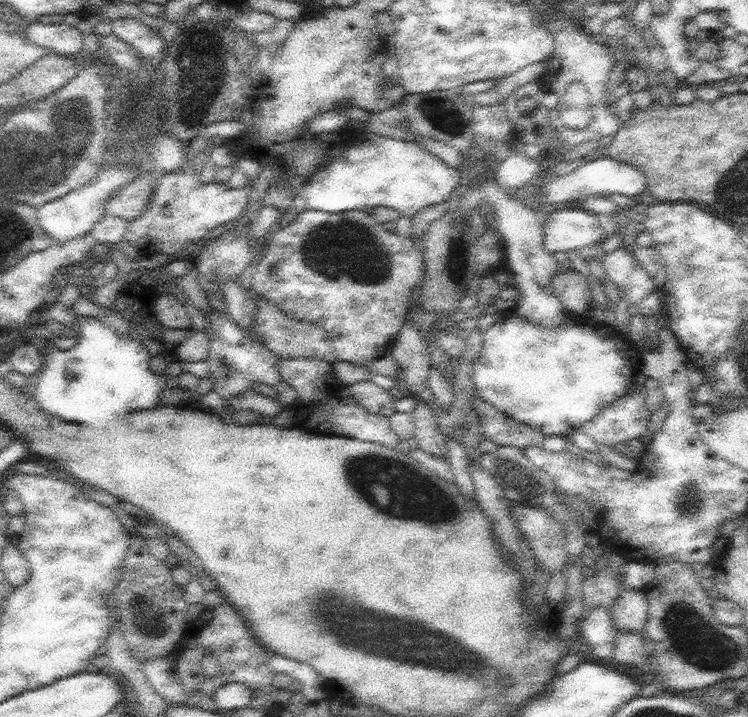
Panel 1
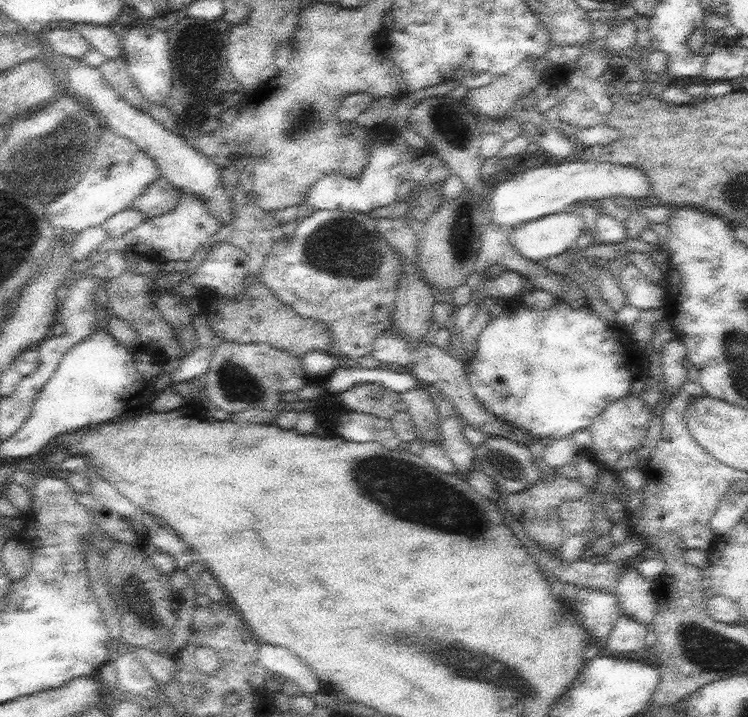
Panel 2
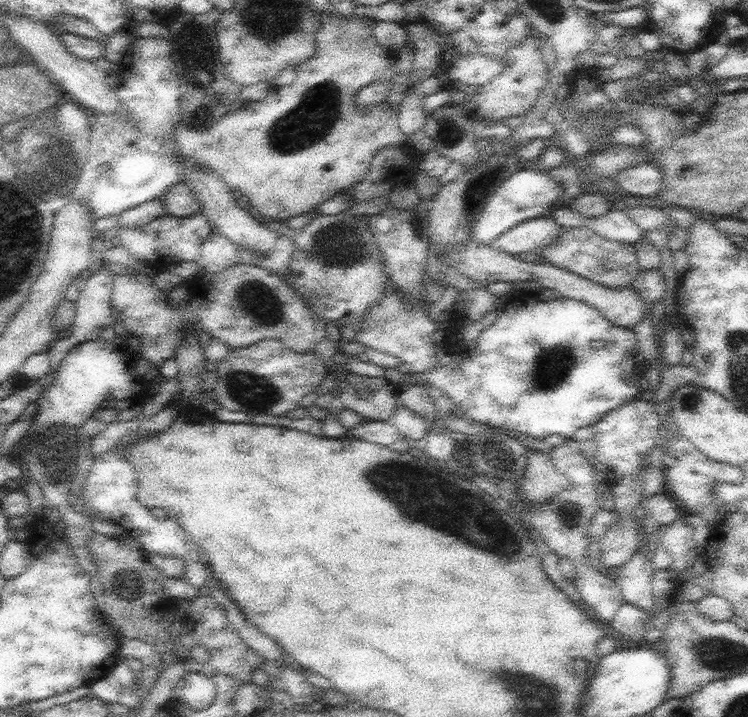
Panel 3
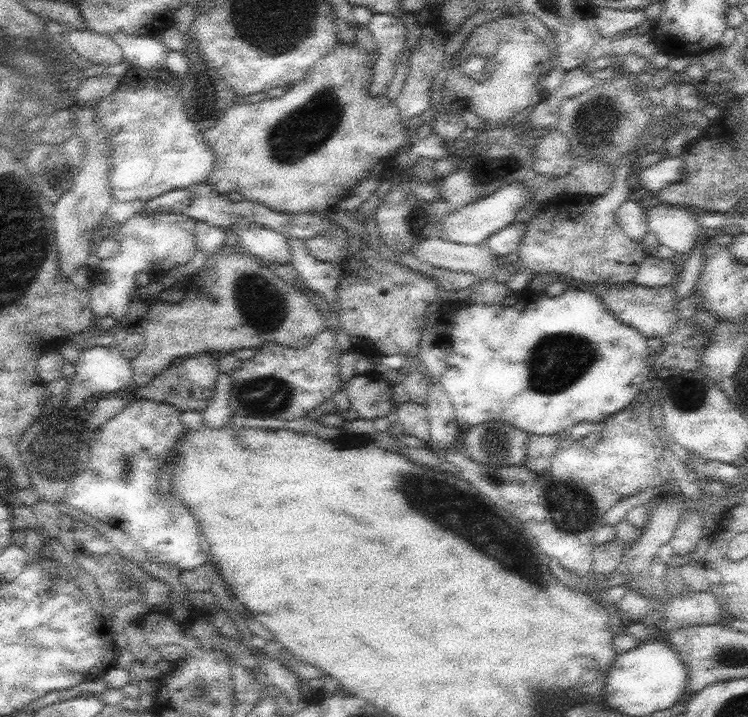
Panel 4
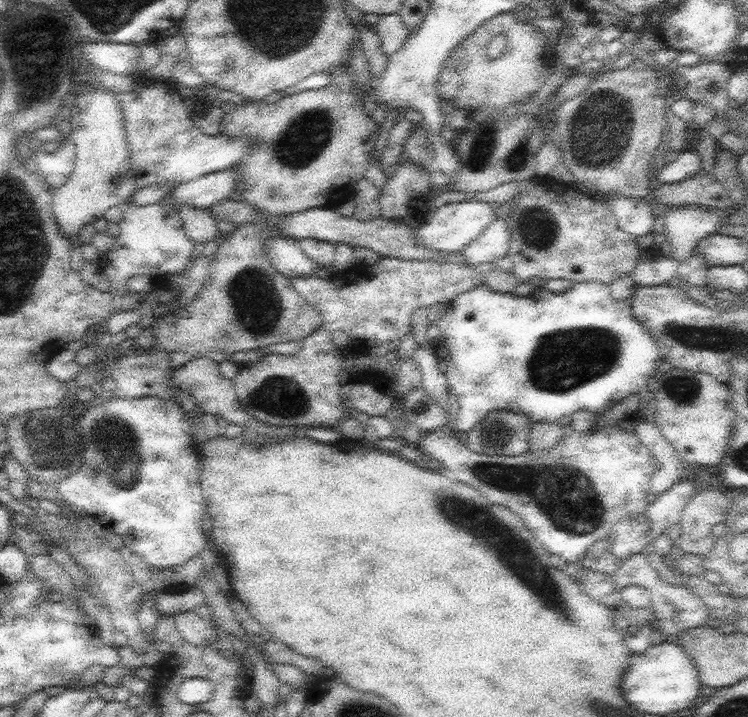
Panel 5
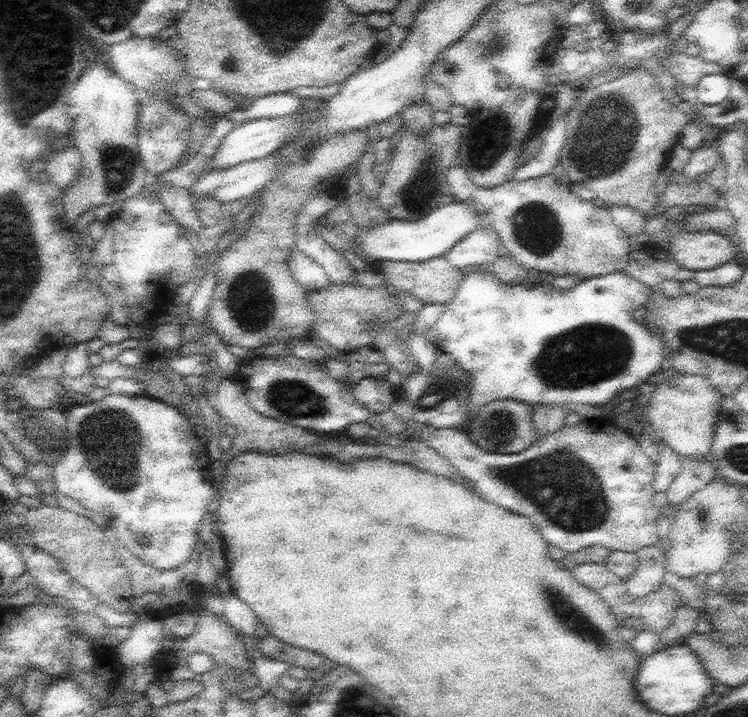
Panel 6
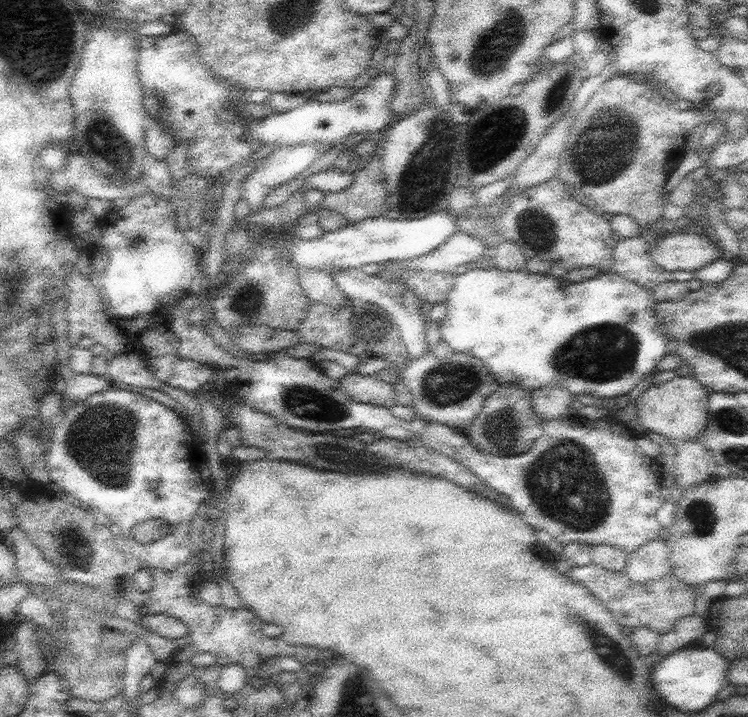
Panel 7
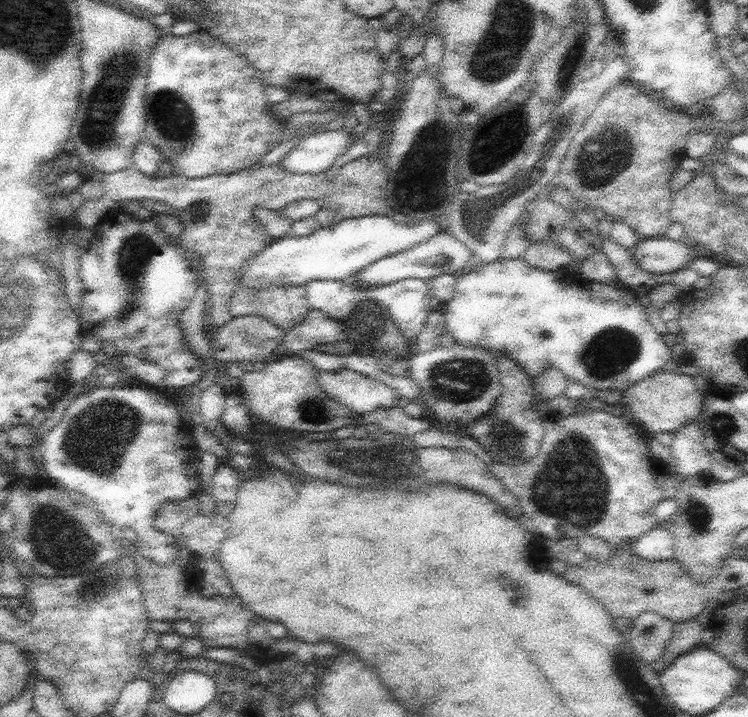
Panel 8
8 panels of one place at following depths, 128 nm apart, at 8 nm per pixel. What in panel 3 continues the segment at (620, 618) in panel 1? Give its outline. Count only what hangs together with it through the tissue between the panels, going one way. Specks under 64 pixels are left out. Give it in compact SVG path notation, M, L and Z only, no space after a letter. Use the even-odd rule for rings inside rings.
M638 551L624 566L614 572L614 581L620 586L624 602L640 606L647 614L653 610L656 596L653 592L653 560L647 551Z

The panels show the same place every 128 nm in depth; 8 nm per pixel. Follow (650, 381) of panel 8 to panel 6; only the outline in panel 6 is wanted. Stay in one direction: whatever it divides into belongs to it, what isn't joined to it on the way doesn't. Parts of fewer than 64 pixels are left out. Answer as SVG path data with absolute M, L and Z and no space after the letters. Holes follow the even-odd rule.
M680 374L668 378L662 384L654 386L644 419L680 456L712 456L714 429L718 421L718 411L722 405L722 394L708 382L708 378L698 375Z

